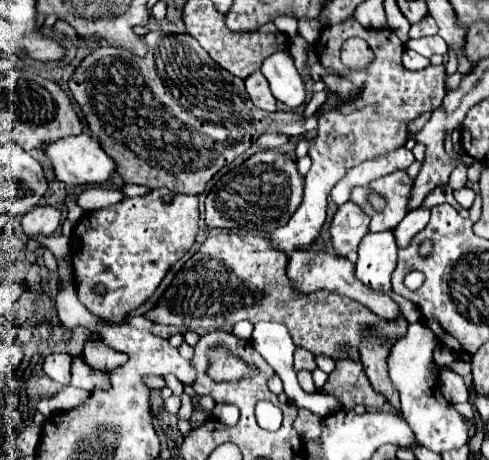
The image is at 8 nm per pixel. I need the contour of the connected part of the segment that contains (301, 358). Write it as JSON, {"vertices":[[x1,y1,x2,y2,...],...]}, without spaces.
{"vertices":[[305,348,295,350,295,370,315,370,315,360,313,354,307,352]]}

